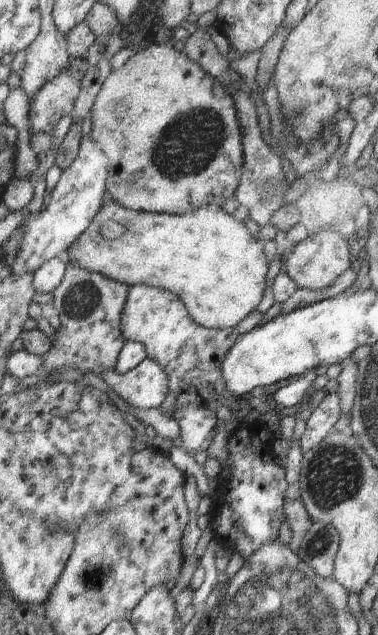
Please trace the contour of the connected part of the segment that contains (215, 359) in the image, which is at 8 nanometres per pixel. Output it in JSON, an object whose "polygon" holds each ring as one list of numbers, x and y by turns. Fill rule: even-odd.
{"polygon":[[138,284,132,285,128,288,128,296,126,296,126,304,124,304,124,308,122,308,122,314,120,314,120,332,122,334,122,338,125,341,134,341,142,344,146,353,148,354,147,359,154,360,158,365,161,366,162,372,166,374,166,378,168,378,168,390,175,394,176,406,186,406,186,404,196,404,196,406,207,407,208,402,218,401,220,398,227,399,231,396,231,393,226,388,226,382,224,382,224,378,222,378,222,362,224,362,224,358,228,356,228,352,230,352,230,348,236,344,236,340,238,340,239,332,236,328,226,328,226,329,206,329,198,324,194,323,194,320,190,319,190,316,184,307,184,304,180,302,180,298,178,296,174,296,172,292,166,292,166,290,158,290,158,288,152,288,152,286,146,286,146,284]]}

